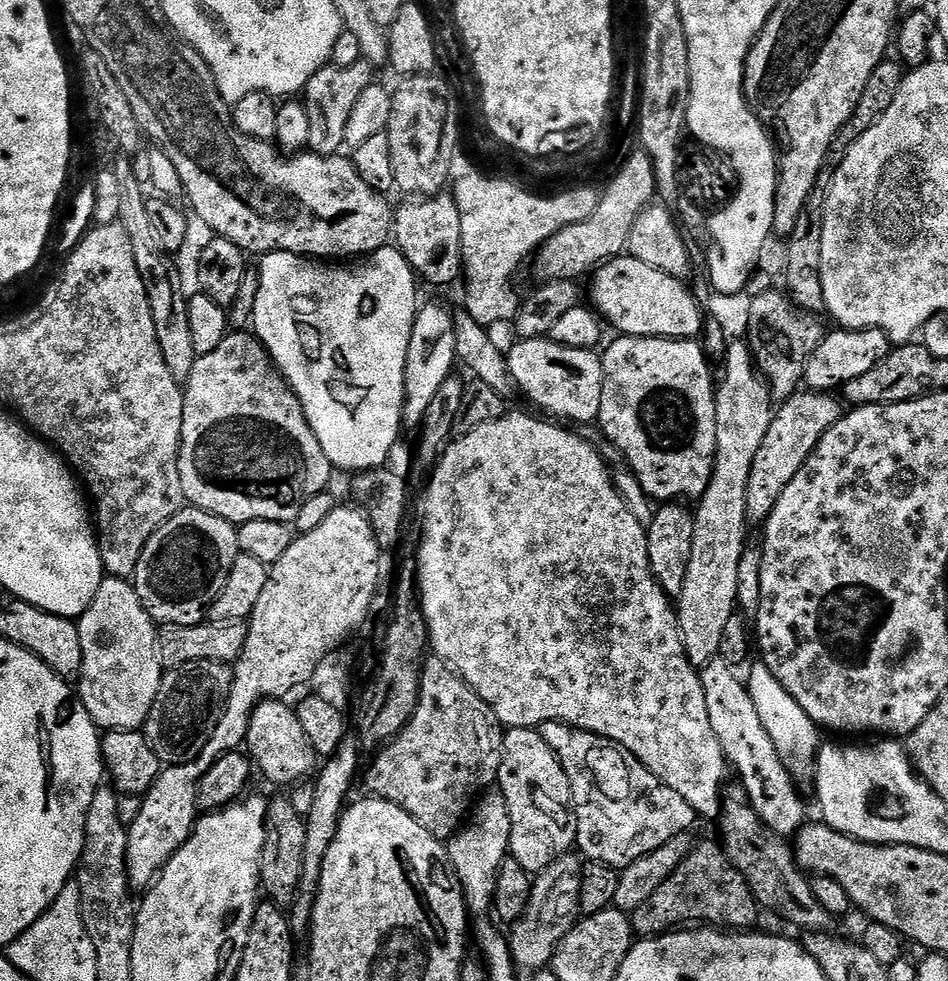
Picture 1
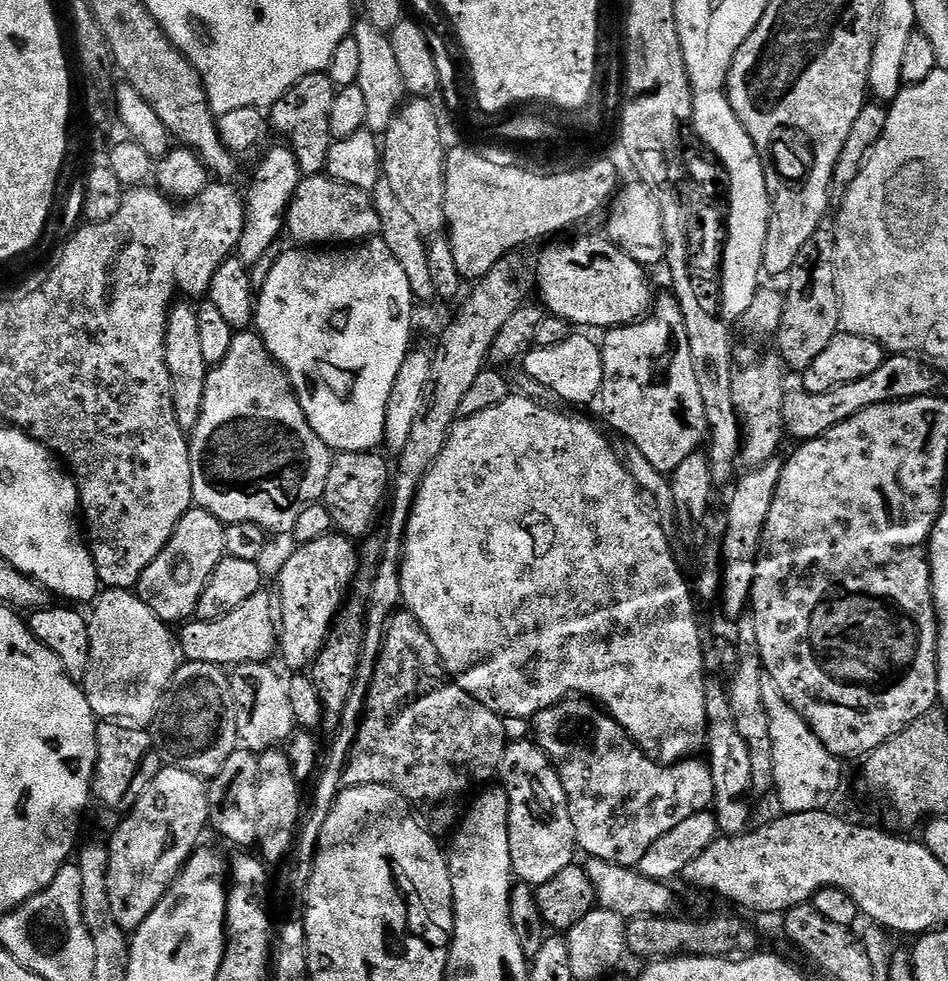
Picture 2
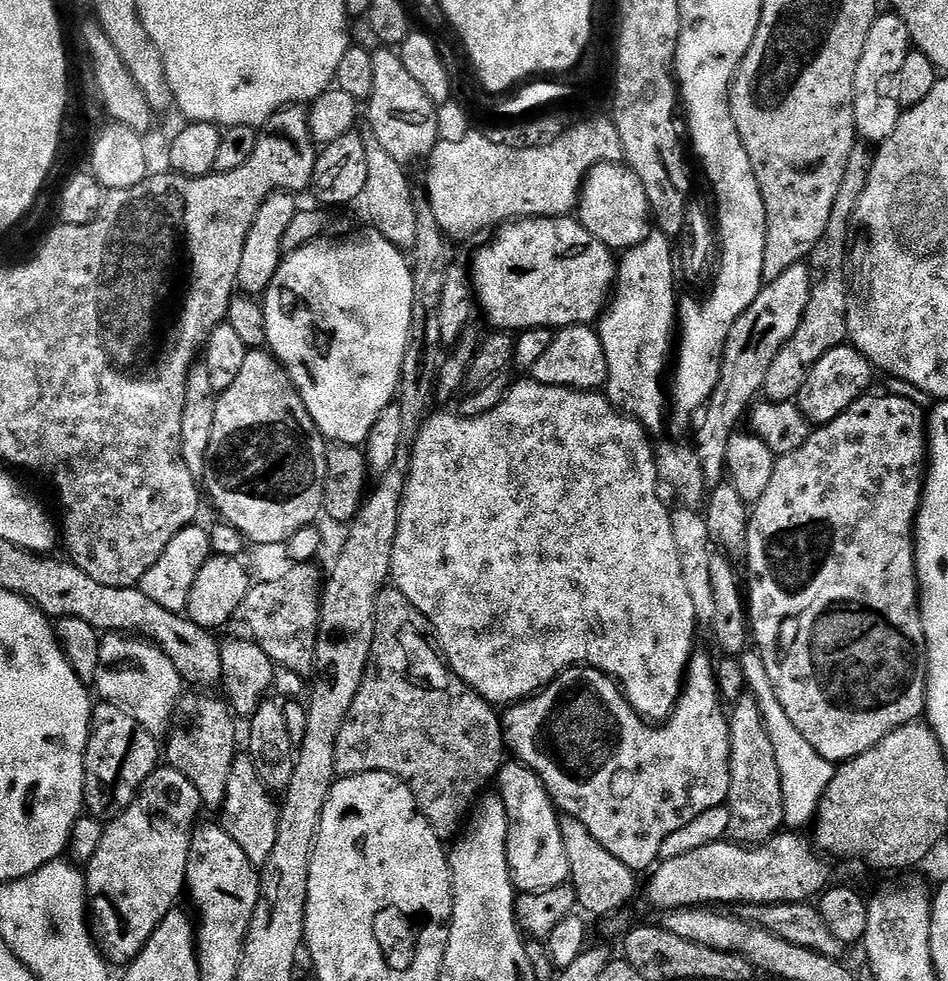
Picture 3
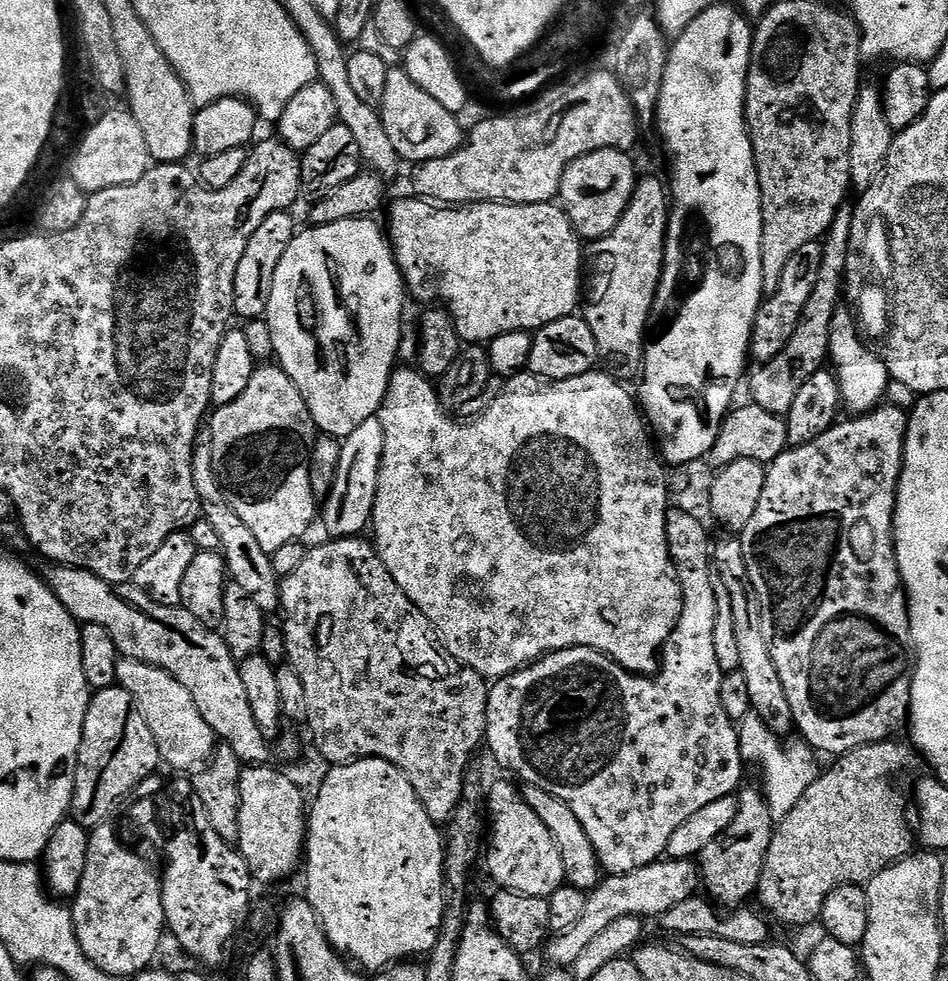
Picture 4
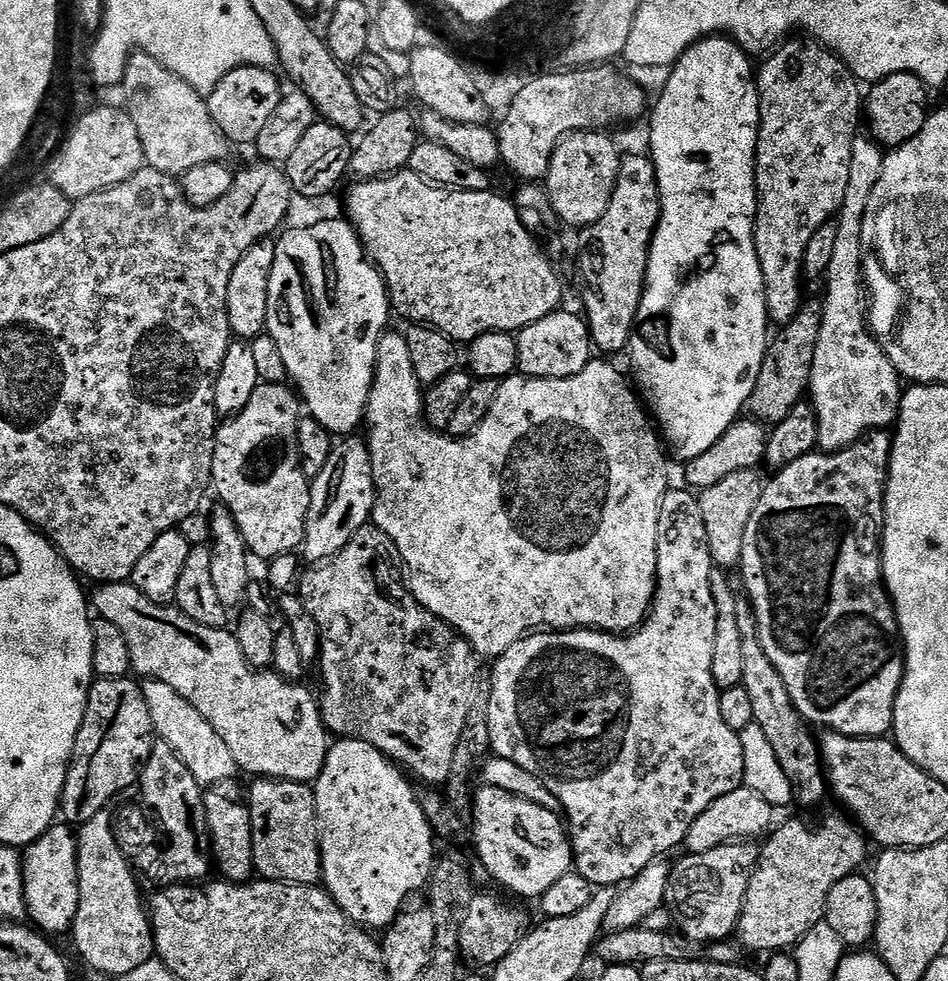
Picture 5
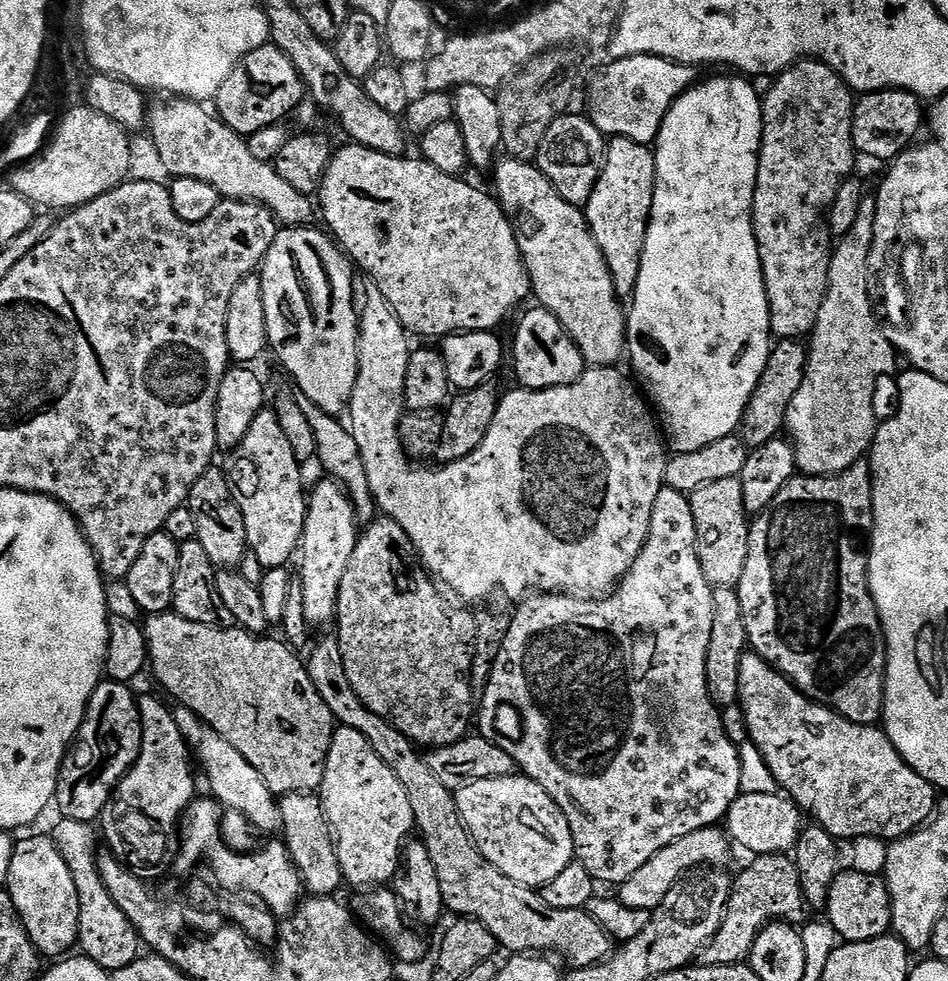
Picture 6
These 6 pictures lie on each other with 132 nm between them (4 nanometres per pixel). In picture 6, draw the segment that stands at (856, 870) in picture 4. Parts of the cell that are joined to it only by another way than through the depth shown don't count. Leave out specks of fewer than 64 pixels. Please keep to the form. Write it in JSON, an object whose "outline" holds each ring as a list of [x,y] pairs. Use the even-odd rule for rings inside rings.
{"outline":[[[773,854],[749,860],[752,861],[740,873],[735,873],[732,893],[728,899],[728,913],[724,915],[718,934],[700,953],[699,963],[745,963],[754,950],[760,932],[772,921],[800,922],[805,919],[804,891],[795,859],[788,854]]]}

